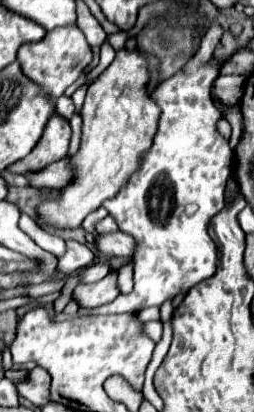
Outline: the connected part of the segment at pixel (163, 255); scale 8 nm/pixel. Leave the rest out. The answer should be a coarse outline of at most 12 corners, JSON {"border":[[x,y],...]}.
{"border":[[212,25],[152,99],[154,143],[104,207],[134,235],[138,313],[216,271],[208,223],[234,153]]}

